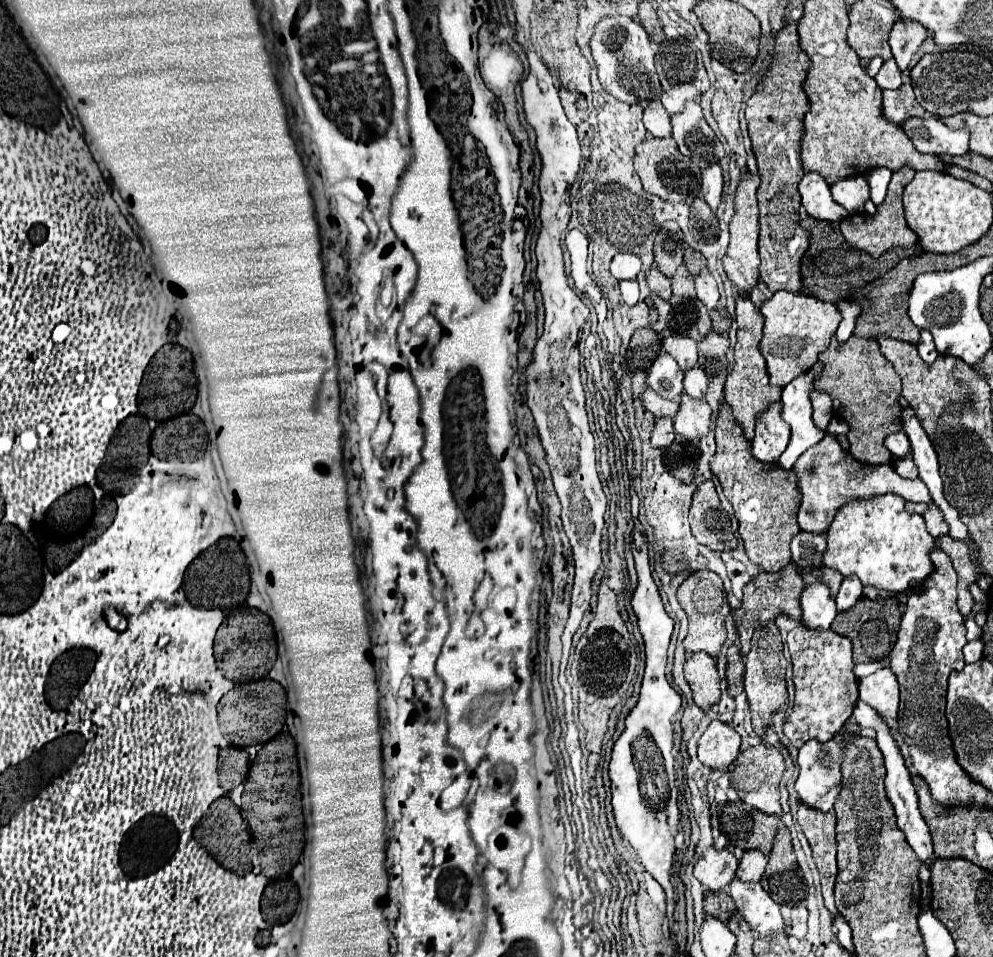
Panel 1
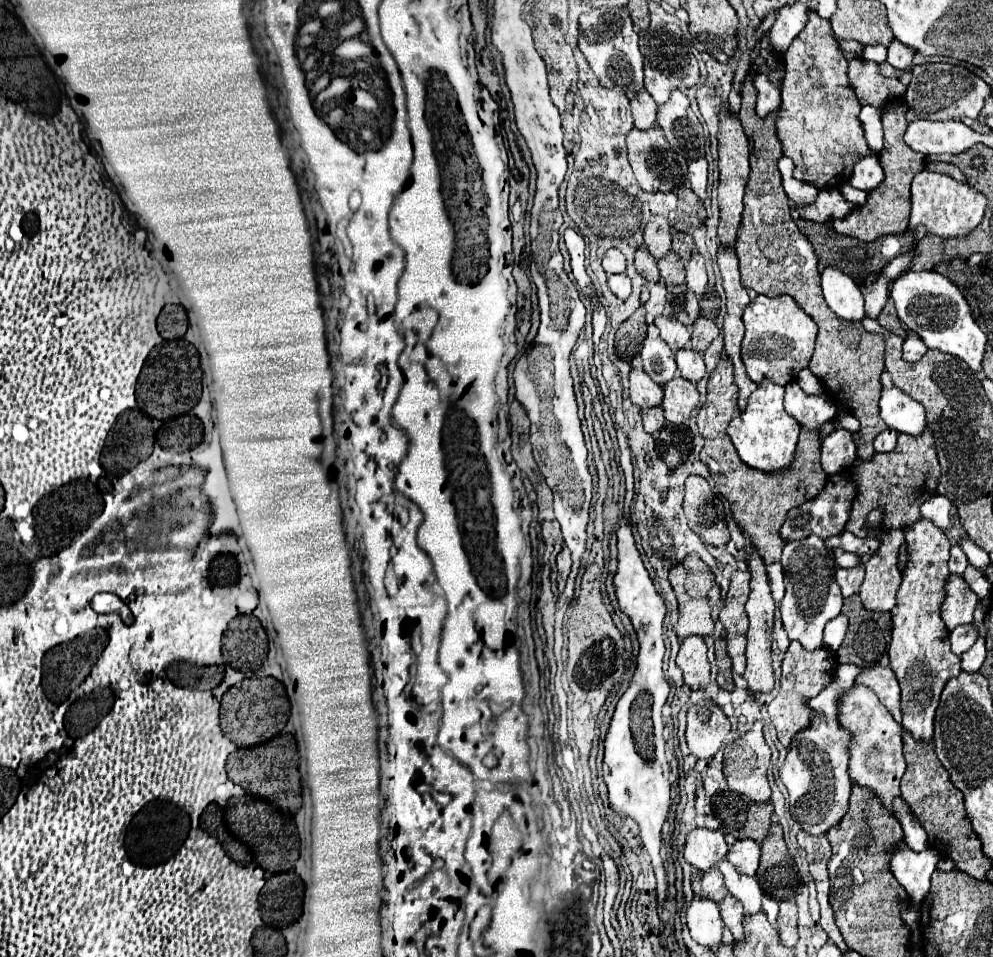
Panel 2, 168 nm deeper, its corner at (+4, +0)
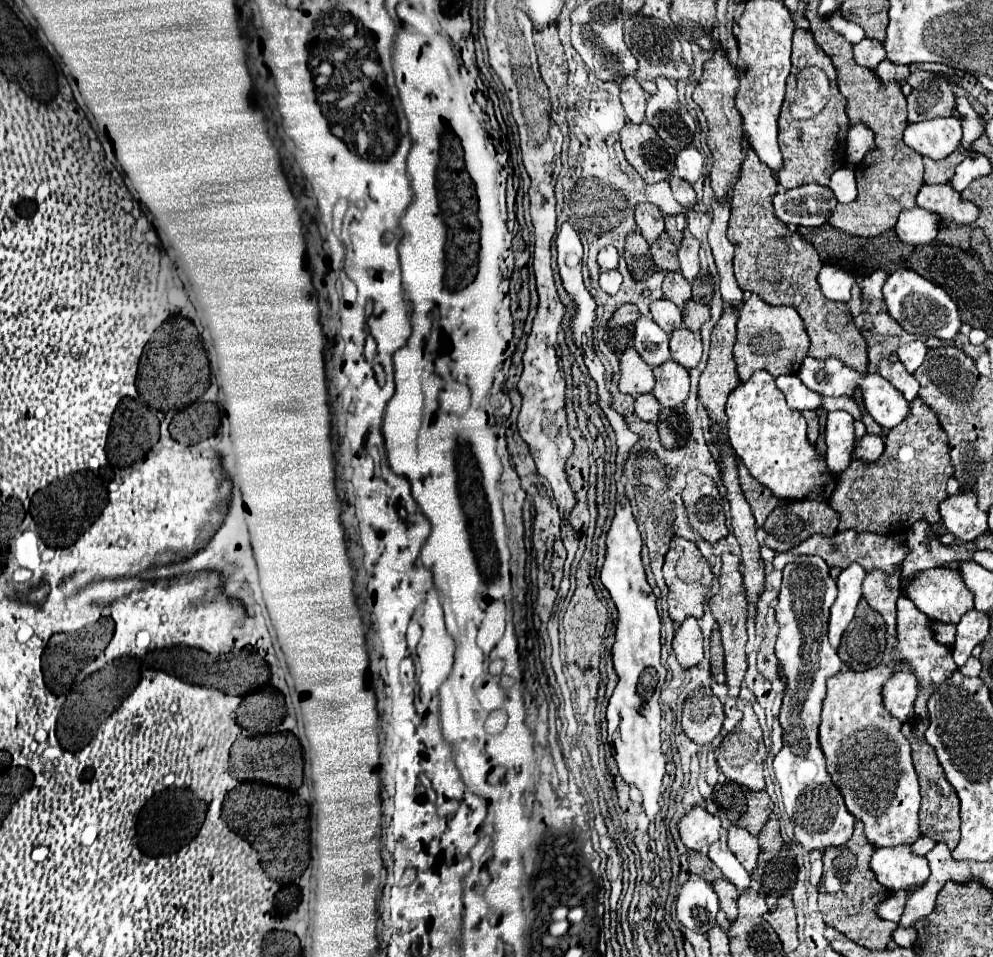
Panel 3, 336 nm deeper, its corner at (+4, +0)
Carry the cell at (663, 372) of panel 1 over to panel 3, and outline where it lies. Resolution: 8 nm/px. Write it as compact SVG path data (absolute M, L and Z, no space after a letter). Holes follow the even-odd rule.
M642 315L636 321L634 349L650 367L658 367L670 359L668 335L654 323L650 315Z

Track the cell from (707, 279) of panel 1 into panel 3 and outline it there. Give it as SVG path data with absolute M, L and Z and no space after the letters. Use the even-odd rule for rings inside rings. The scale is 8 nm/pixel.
M684 231L684 239L682 239L682 245L678 251L678 259L680 259L680 271L688 283L694 283L694 279L700 273L698 249L700 249L700 243L692 237L690 231Z

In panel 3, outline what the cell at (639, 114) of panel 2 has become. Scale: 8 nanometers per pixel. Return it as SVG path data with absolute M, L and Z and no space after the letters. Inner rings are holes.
M634 77L624 79L624 83L620 85L620 99L622 99L622 105L626 109L626 117L632 123L644 123L644 119L646 119L646 115L644 115L646 93Z

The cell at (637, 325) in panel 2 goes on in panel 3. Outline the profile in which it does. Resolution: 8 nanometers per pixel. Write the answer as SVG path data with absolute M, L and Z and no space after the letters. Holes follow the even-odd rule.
M622 305L614 317L610 319L608 327L606 327L606 335L604 335L604 341L608 343L608 347L614 351L614 353L624 353L628 347L632 347L634 343L634 327L636 327L636 321L638 321L640 313L638 313L638 307L636 305Z

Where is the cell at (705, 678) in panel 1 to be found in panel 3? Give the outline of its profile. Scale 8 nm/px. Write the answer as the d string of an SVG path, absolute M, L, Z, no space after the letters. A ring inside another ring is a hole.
M686 619L676 629L672 647L674 647L674 653L676 653L678 663L684 669L690 669L690 667L696 667L696 665L702 663L702 659L704 659L704 651L702 651L702 631L700 631L696 619Z

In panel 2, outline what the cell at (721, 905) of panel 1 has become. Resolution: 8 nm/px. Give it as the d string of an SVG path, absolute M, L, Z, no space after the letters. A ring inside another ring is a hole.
M716 867L708 869L708 871L698 871L692 875L692 889L696 897L704 897L704 899L712 899L716 903L720 903L722 897L726 897L728 889L724 887L724 877L720 875L720 871Z

